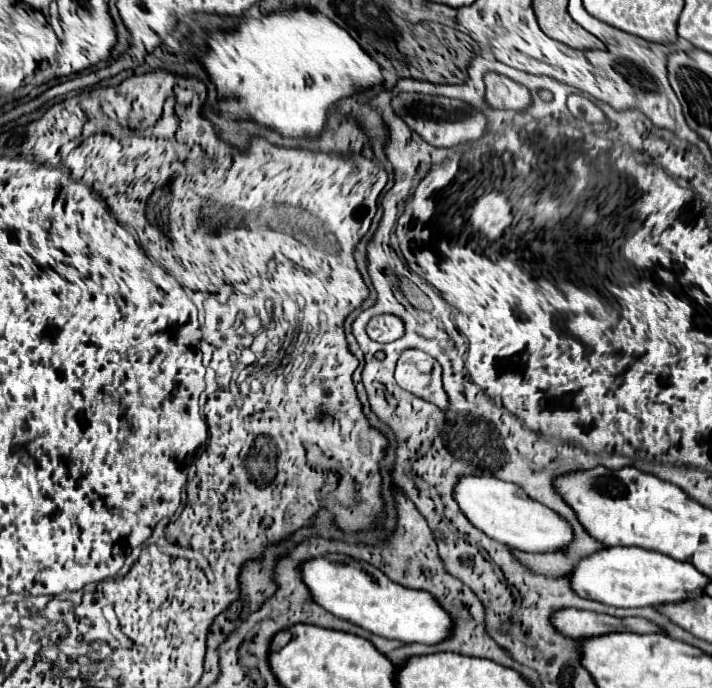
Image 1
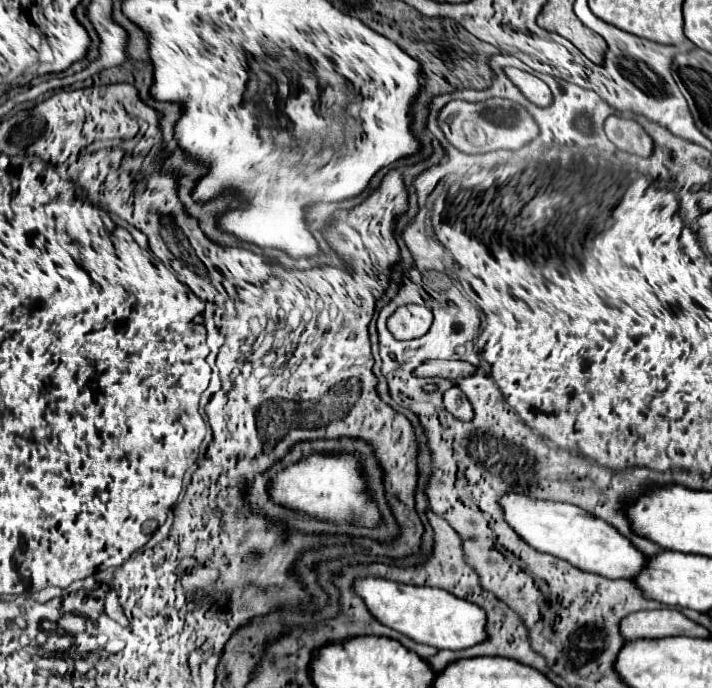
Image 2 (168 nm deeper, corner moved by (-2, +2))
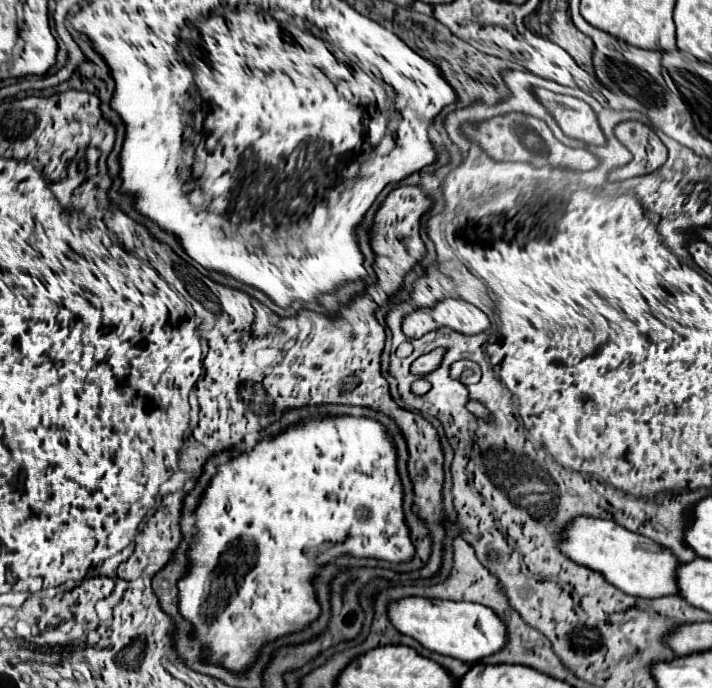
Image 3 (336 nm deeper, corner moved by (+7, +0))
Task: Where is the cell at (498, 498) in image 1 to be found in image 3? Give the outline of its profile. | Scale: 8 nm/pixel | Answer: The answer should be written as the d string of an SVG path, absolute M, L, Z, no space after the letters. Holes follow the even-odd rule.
M586 516L574 520L572 524L568 524L560 548L574 562L594 568L596 572L602 572L610 584L614 584L626 594L648 600L678 594L676 570L680 566L680 560L668 548L654 544L654 540L630 532L612 520L586 518Z

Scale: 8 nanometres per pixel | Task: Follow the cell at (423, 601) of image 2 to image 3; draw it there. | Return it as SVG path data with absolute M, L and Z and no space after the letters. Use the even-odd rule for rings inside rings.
M402 598L388 606L392 624L406 636L418 640L424 648L458 658L462 662L476 664L478 660L500 652L508 644L506 624L496 612L474 602L446 602L426 598Z

